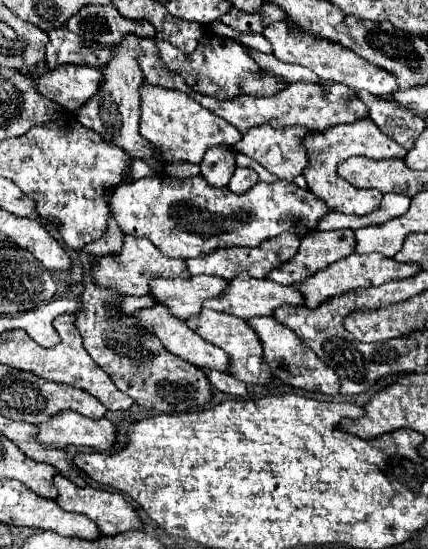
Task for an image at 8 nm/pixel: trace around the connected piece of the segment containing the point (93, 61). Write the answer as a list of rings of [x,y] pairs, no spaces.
[[[55,28],[49,32],[47,42],[47,64],[49,68],[59,64],[81,64],[81,66],[93,66],[99,68],[111,58],[111,48],[101,46],[97,50],[91,50],[83,44],[77,34],[69,32],[67,28]]]

